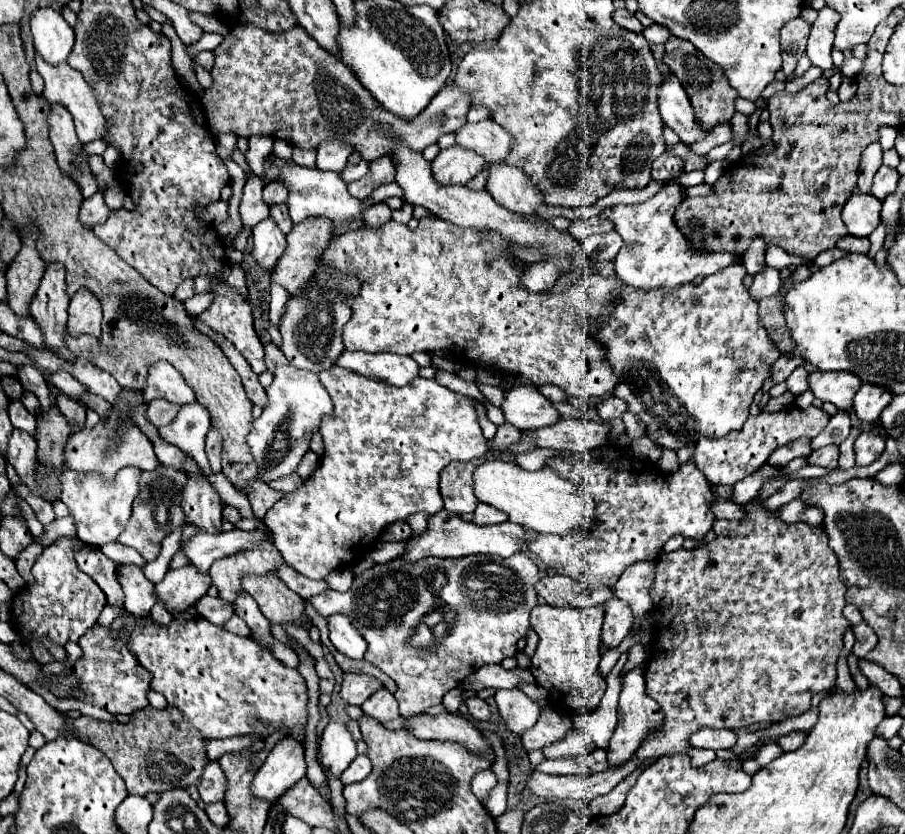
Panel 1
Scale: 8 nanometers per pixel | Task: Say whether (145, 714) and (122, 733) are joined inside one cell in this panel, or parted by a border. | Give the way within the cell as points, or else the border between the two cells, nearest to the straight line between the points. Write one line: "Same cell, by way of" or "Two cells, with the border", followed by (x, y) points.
Same cell, by way of (135, 726)

